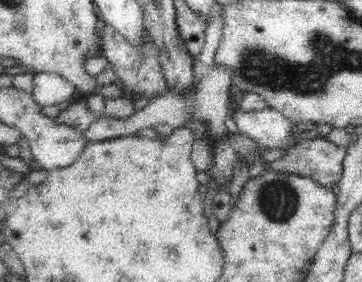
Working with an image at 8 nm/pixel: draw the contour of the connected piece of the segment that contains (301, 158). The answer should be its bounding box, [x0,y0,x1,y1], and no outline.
[267,138,346,188]

